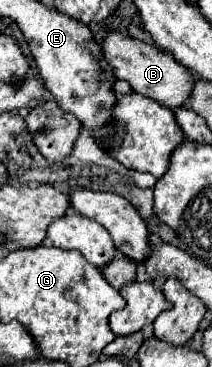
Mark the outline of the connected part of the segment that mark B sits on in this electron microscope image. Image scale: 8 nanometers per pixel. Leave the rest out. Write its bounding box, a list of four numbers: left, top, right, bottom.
[101,33,195,109]

